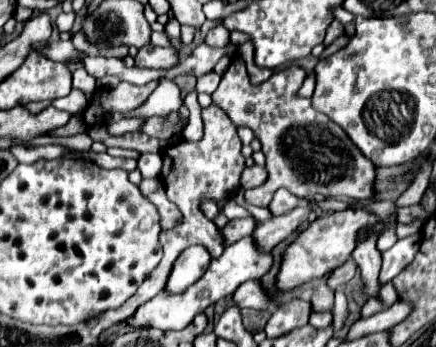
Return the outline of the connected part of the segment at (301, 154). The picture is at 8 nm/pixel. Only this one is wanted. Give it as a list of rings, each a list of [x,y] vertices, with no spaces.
[[[235,56],[223,72],[219,88],[211,94],[213,102],[225,110],[237,128],[247,126],[255,132],[267,158],[265,168],[269,176],[265,184],[245,190],[245,202],[253,206],[269,206],[279,188],[287,188],[299,198],[311,198],[313,194],[349,196],[360,200],[364,207],[378,202],[374,191],[375,166],[361,156],[359,148],[345,132],[341,132],[341,126],[325,114],[317,116],[317,110],[311,108],[309,100],[299,100],[297,90],[303,78],[305,70],[301,66],[289,66],[275,72],[267,82],[253,86],[245,62]]]

